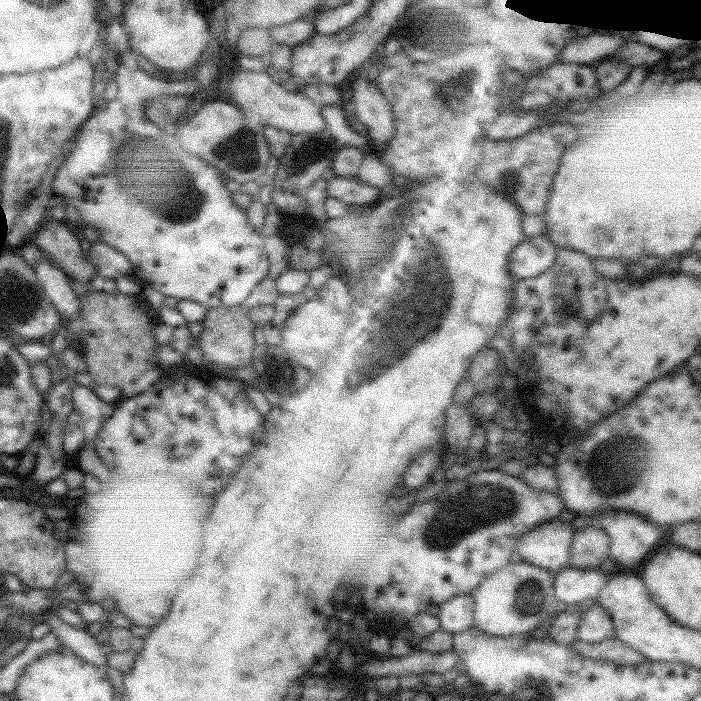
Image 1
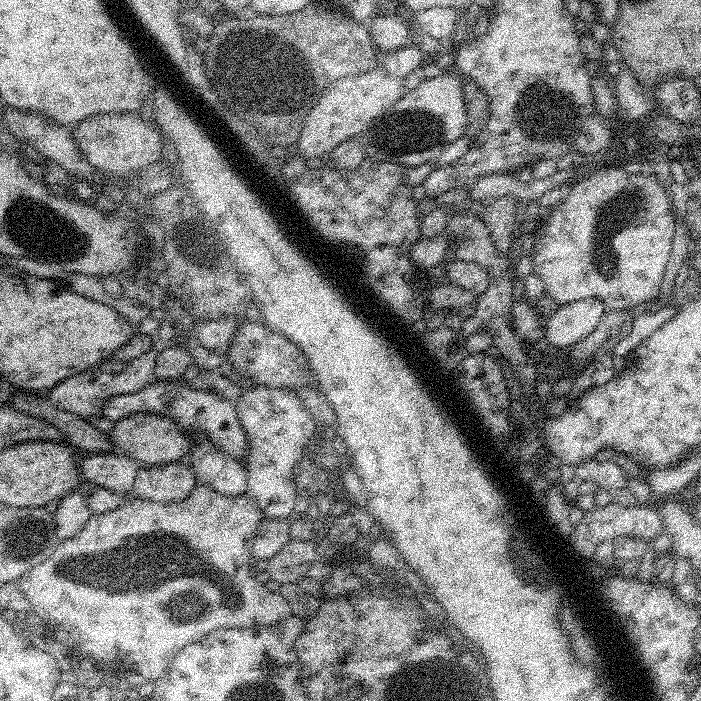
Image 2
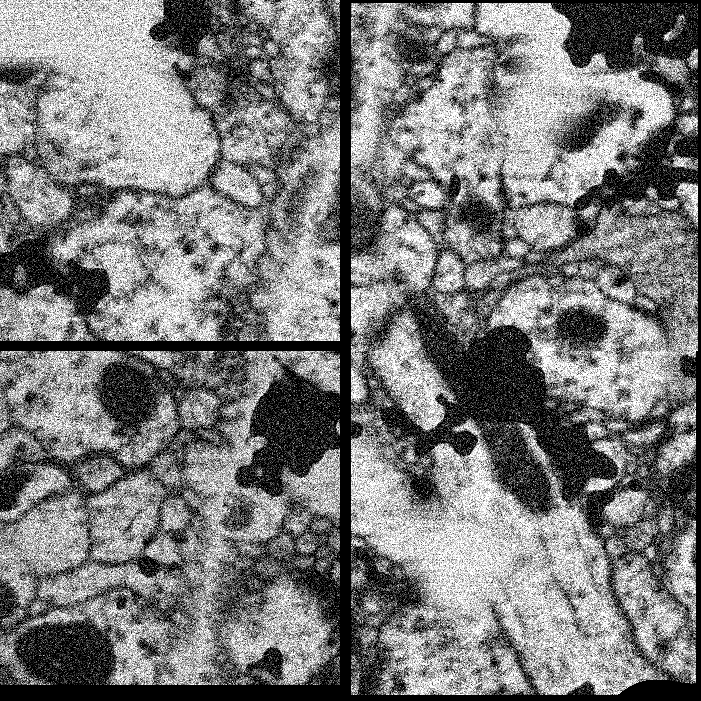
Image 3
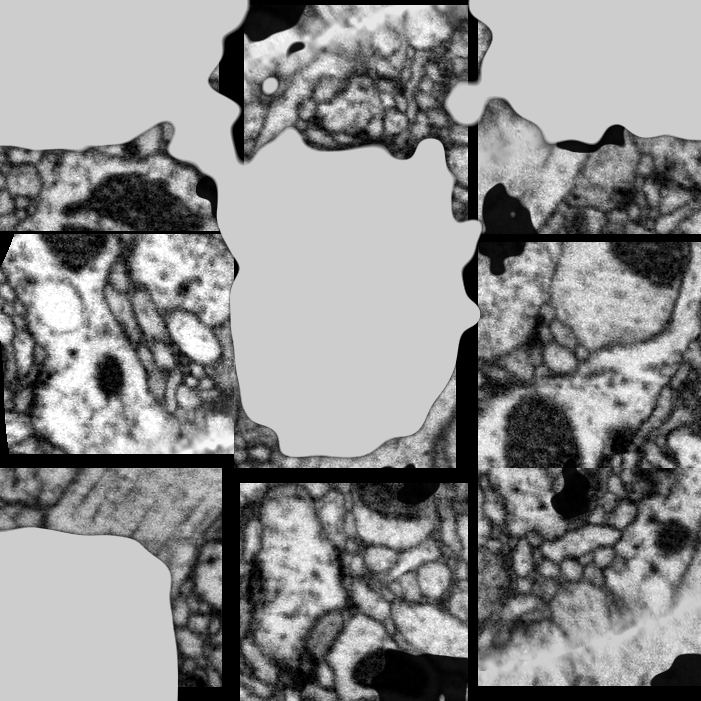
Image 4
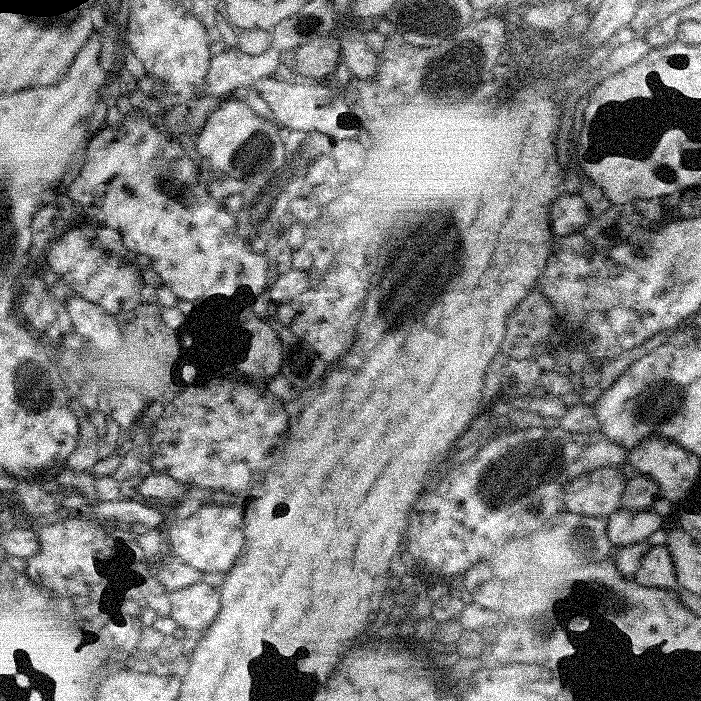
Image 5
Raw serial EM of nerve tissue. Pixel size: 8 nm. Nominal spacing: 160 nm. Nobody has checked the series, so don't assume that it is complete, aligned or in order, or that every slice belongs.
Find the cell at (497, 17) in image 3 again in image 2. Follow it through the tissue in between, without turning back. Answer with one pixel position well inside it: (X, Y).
(347, 110)

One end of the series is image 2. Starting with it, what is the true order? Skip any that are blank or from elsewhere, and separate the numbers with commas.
2, 4, 5, 1, 3

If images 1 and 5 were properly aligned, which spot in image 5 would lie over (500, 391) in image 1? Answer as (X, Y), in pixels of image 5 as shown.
(532, 346)

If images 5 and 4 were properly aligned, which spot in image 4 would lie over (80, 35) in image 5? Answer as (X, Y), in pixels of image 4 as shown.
(677, 282)

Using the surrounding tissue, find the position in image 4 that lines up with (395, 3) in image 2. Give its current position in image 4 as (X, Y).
(427, 552)

